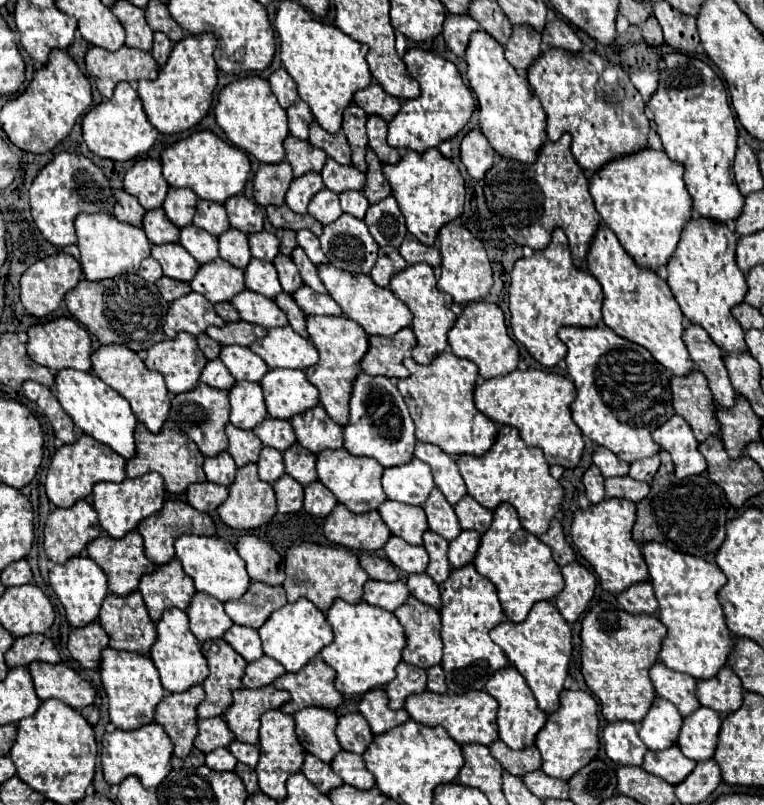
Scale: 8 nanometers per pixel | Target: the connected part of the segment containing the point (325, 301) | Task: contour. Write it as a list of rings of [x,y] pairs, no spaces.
[[[302,284],[294,294],[292,294],[294,302],[306,312],[306,314],[324,314],[324,316],[340,316],[342,310],[336,302],[330,300],[328,294],[318,294],[312,288],[308,288],[306,284]]]

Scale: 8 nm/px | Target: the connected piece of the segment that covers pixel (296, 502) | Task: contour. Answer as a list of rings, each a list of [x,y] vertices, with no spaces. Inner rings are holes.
[[[288,474],[280,476],[280,480],[274,482],[274,494],[276,494],[278,512],[288,514],[288,512],[298,512],[302,508],[304,488]]]

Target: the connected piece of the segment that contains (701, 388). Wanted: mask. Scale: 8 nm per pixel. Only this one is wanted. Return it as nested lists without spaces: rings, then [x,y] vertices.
[[[692,370],[686,376],[672,376],[670,388],[674,412],[690,424],[698,442],[704,442],[710,434],[718,434],[712,392],[702,372]]]

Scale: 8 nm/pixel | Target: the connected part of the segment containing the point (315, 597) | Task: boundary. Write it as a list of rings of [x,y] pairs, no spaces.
[[[300,542],[288,548],[284,558],[284,590],[288,594],[288,602],[296,602],[298,598],[308,598],[322,612],[326,612],[336,598],[344,598],[348,602],[362,600],[362,586],[368,580],[368,574],[360,568],[358,556],[346,548],[338,546],[320,546],[312,542]]]

